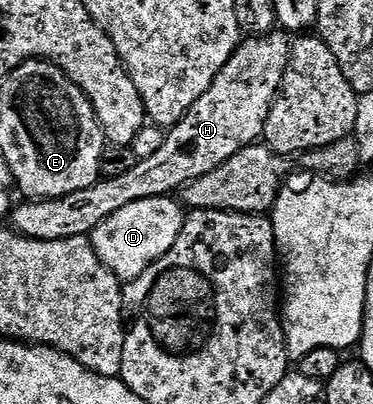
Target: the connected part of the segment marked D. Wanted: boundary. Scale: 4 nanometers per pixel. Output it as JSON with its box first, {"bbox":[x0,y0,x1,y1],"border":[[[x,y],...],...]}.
{"bbox":[90,196,183,281],"border":[[[173,196],[140,199],[136,203],[128,203],[128,207],[120,207],[116,215],[108,215],[108,219],[104,219],[104,223],[100,223],[100,227],[90,234],[90,244],[119,281],[134,281],[144,275],[152,262],[163,257],[172,243],[176,243],[183,220],[183,206]]]}

